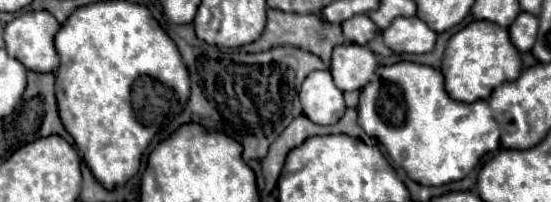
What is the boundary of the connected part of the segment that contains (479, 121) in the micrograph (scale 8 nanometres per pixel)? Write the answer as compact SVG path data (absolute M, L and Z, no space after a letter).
M398 62L394 66L380 66L376 70L376 80L366 84L360 94L358 122L364 132L368 136L376 136L376 140L388 150L390 158L422 186L442 186L466 178L484 154L500 146L500 132L494 122L494 112L486 100L478 100L474 104L450 100L444 90L442 72L414 62Z

